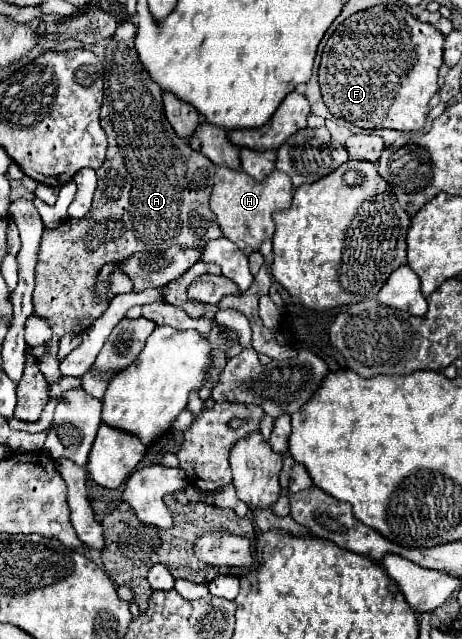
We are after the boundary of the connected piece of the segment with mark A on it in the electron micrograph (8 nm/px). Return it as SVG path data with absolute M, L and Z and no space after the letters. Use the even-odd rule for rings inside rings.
M131 21L117 27L111 43L105 51L105 97L101 105L101 125L107 133L109 147L103 167L97 171L97 191L93 199L91 211L81 219L65 219L57 229L45 231L39 245L39 257L35 267L35 289L33 289L33 305L35 315L43 317L51 325L51 341L45 345L45 353L41 355L41 373L53 383L57 381L55 369L55 353L59 347L59 339L65 333L81 333L99 319L109 301L119 293L131 293L133 283L121 271L121 263L129 259L137 251L165 251L171 245L183 247L203 247L211 239L219 239L223 233L219 229L215 213L209 209L209 195L213 189L215 165L199 151L193 151L189 143L173 131L163 113L161 89L147 77L143 63L135 53L135 25ZM105 263L113 263L111 271L111 287L107 299L99 299L95 293L95 281L99 269Z

